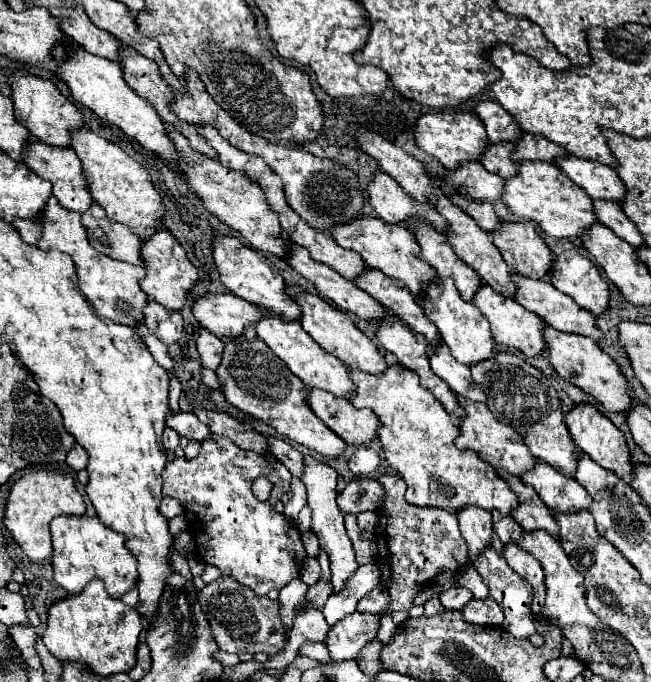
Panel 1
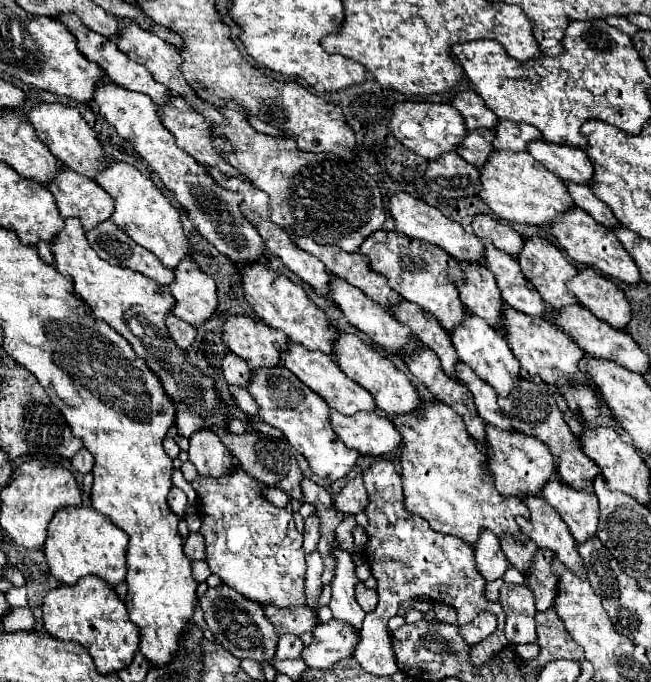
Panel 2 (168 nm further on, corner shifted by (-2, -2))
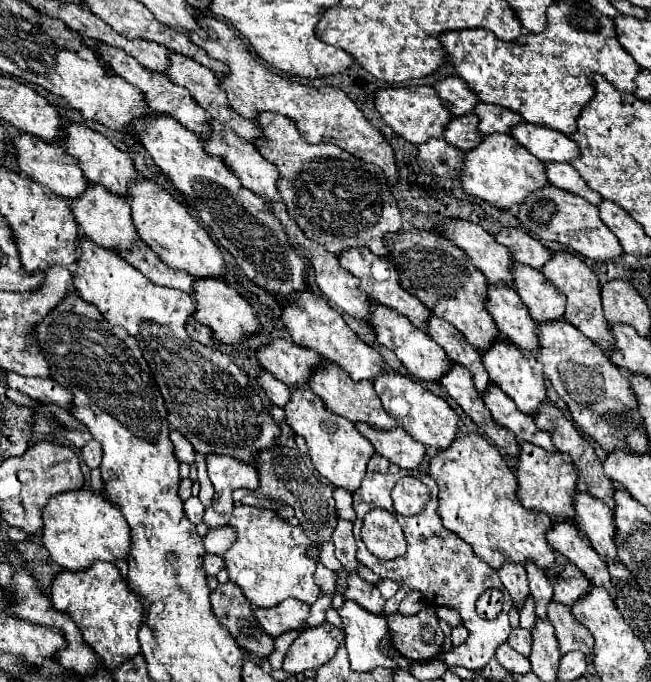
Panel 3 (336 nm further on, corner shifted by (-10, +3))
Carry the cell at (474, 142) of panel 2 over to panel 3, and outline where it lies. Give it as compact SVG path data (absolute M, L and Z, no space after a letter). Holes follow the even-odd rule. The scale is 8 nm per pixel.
M465 114L465 116L453 116L449 120L449 124L445 126L443 138L453 144L459 150L471 150L475 148L475 144L479 144L479 140L483 138L479 134L479 130L475 128L477 120L473 114Z

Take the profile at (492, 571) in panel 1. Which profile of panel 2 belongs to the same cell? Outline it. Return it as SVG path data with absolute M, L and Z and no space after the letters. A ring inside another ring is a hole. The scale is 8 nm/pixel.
M503 585L499 589L499 605L503 607L505 619L505 637L509 643L533 643L537 641L535 633L535 599L531 589L523 585Z

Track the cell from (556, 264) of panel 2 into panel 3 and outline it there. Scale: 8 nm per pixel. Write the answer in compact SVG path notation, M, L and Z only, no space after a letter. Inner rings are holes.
M555 252L551 256L551 260L543 266L543 276L555 284L565 296L567 296L567 310L565 310L565 320L571 322L577 330L581 330L587 338L591 338L601 350L603 354L611 356L613 346L615 346L615 338L611 334L611 328L603 316L603 304L601 304L601 286L597 280L597 274L577 256L569 254L569 252Z

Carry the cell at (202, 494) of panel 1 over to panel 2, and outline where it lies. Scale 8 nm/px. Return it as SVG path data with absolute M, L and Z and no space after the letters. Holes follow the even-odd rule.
M235 461L235 465L229 469L229 473L223 473L221 477L201 477L197 475L195 481L191 481L195 493L197 493L197 511L199 511L199 517L201 517L201 535L205 537L205 561L209 563L211 571L215 575L221 577L221 581L229 587L233 587L235 591L239 591L241 595L245 595L247 599L253 599L253 601L259 601L261 605L277 605L277 607L295 607L295 605L305 605L305 553L303 553L303 535L297 531L295 527L295 521L293 521L293 515L285 509L279 509L275 507L271 501L265 499L265 491L267 491L267 485L265 483L259 483L255 481L245 469L241 469L241 465Z

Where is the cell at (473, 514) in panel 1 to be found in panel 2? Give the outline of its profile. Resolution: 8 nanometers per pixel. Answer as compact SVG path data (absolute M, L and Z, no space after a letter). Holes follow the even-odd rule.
M483 529L479 533L479 541L473 545L473 553L477 571L483 573L487 581L501 579L503 573L507 571L507 559L501 551L499 539L495 539L495 535L489 529Z

